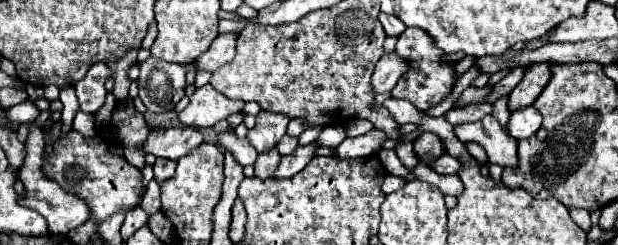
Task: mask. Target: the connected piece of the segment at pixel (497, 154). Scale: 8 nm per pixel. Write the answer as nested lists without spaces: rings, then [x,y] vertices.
[[[485,115],[475,123],[455,125],[455,135],[463,143],[481,145],[491,163],[499,163],[501,167],[517,165],[517,141],[503,131],[493,115]]]

